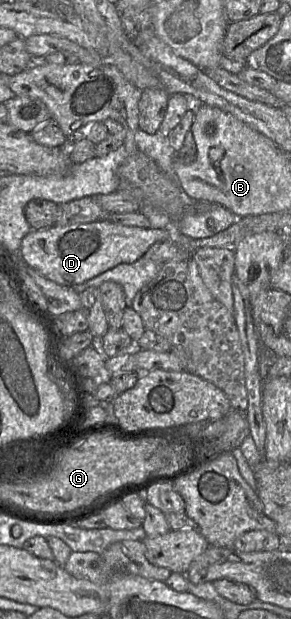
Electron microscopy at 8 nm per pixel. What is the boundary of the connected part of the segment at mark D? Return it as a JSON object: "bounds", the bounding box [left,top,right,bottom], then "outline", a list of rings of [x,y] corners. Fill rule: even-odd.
{"bounds":[19,219,168,286],"outline":[[[107,219],[66,226],[53,225],[42,230],[31,230],[22,240],[19,256],[25,264],[62,286],[77,286],[114,268],[119,264],[132,264],[146,254],[152,245],[165,242],[168,229],[128,227]]]}

